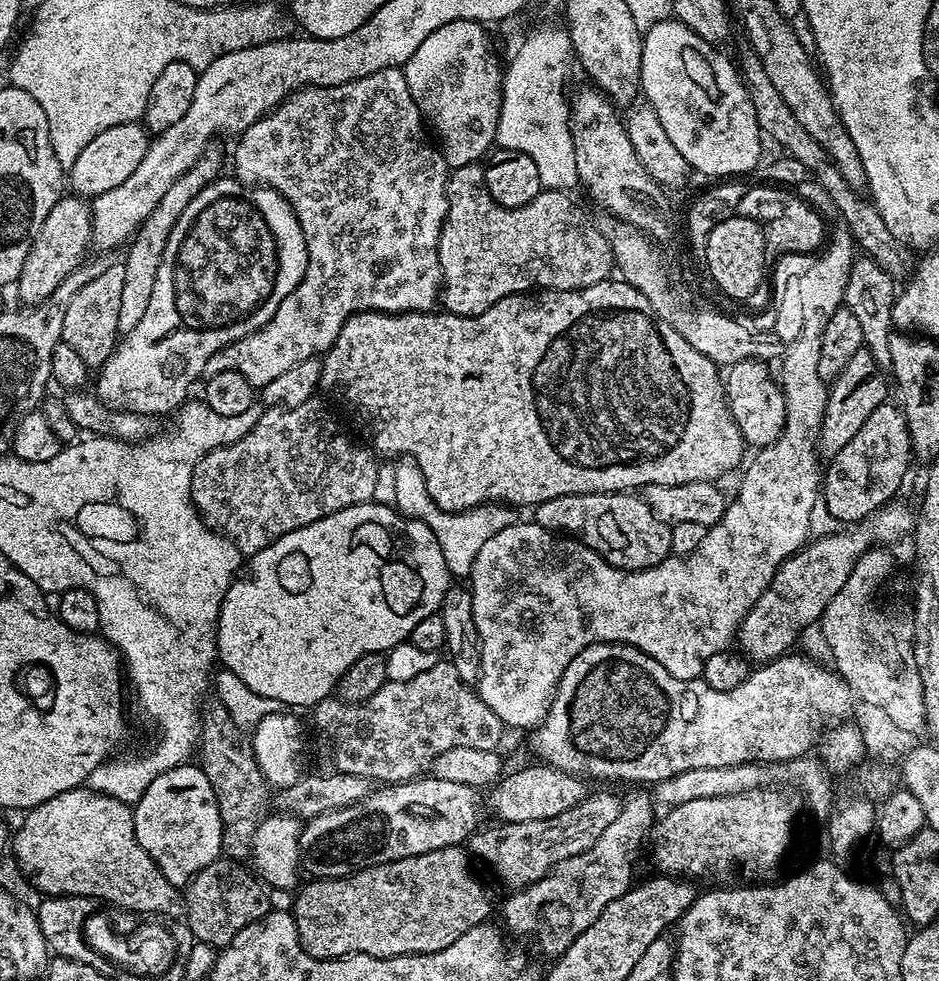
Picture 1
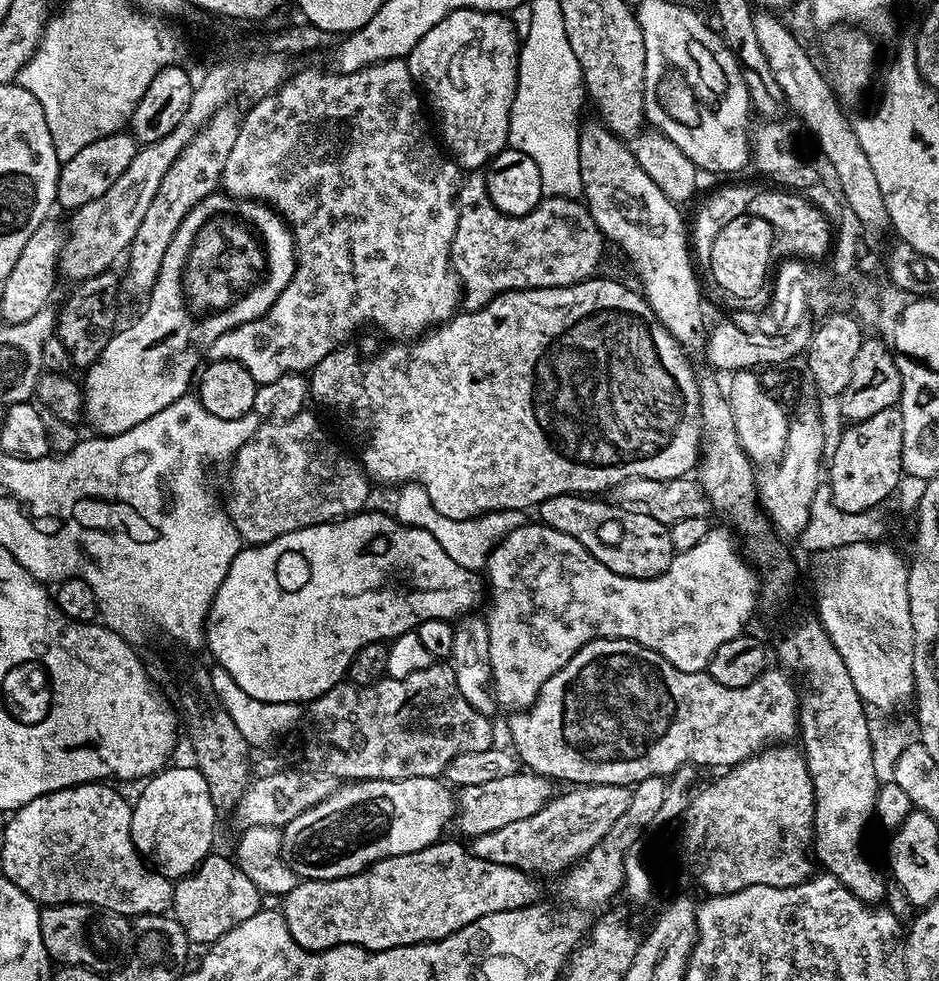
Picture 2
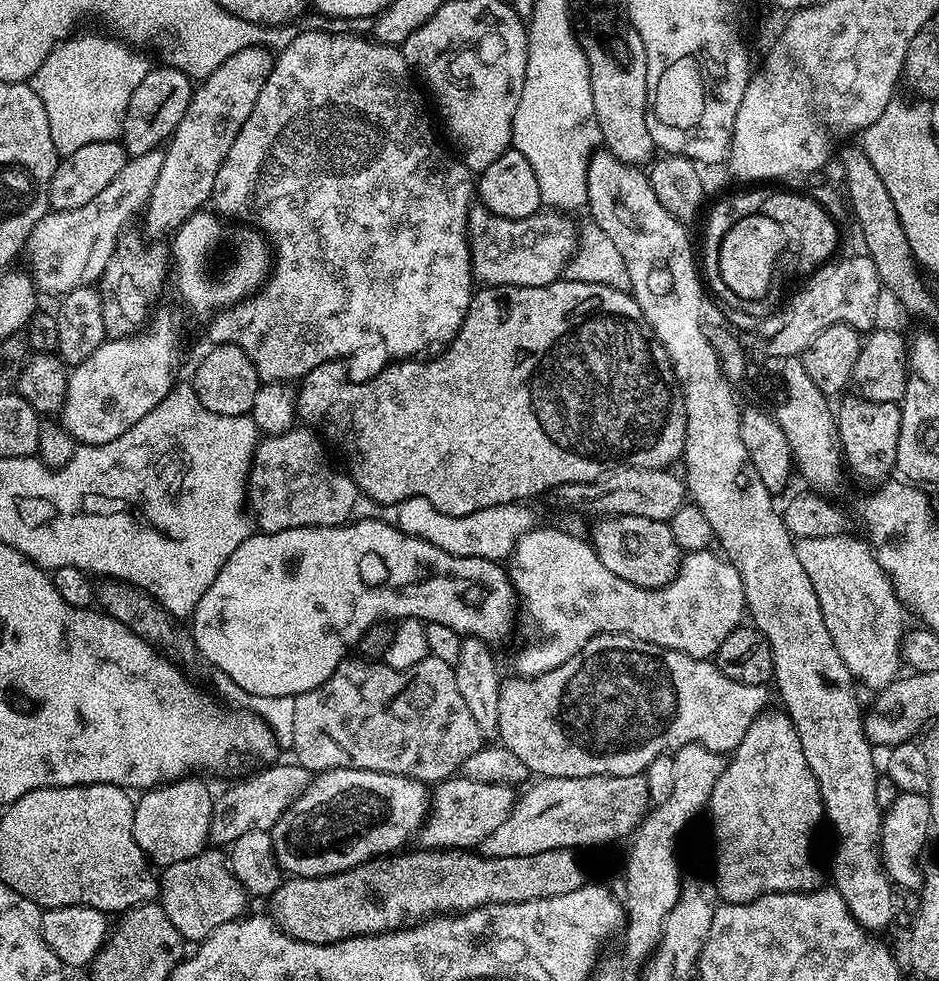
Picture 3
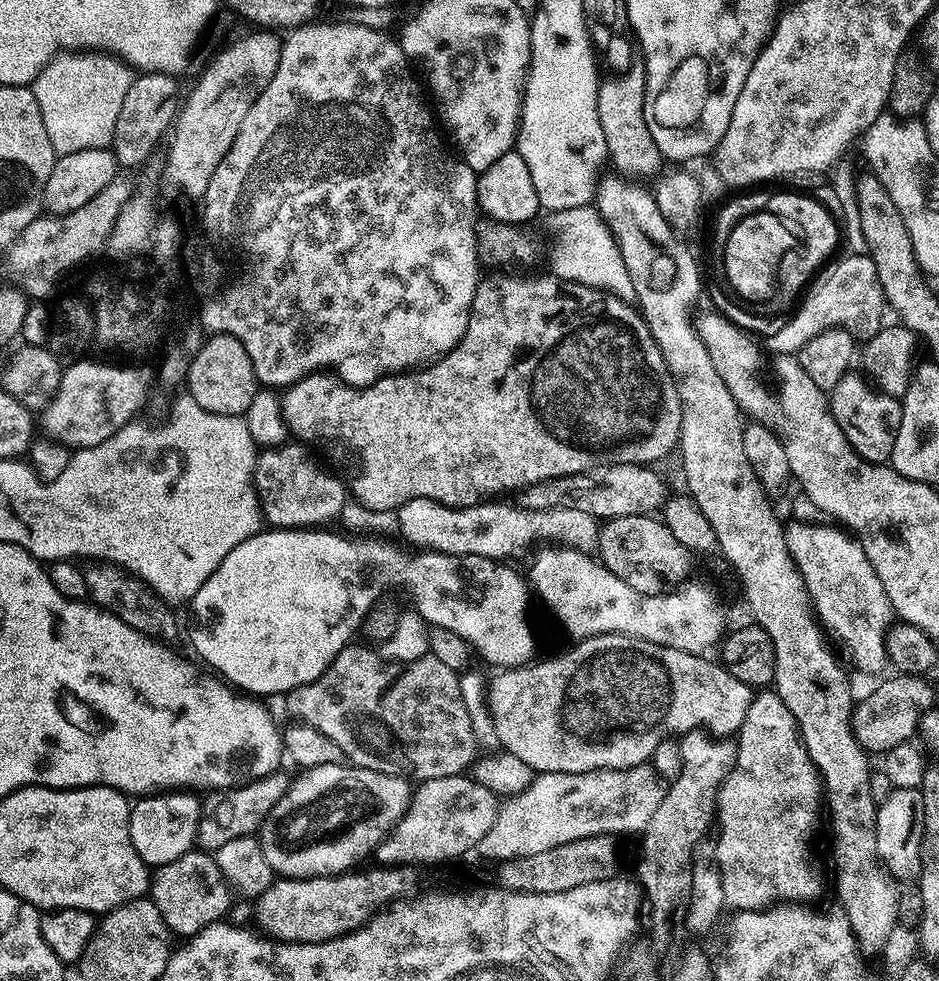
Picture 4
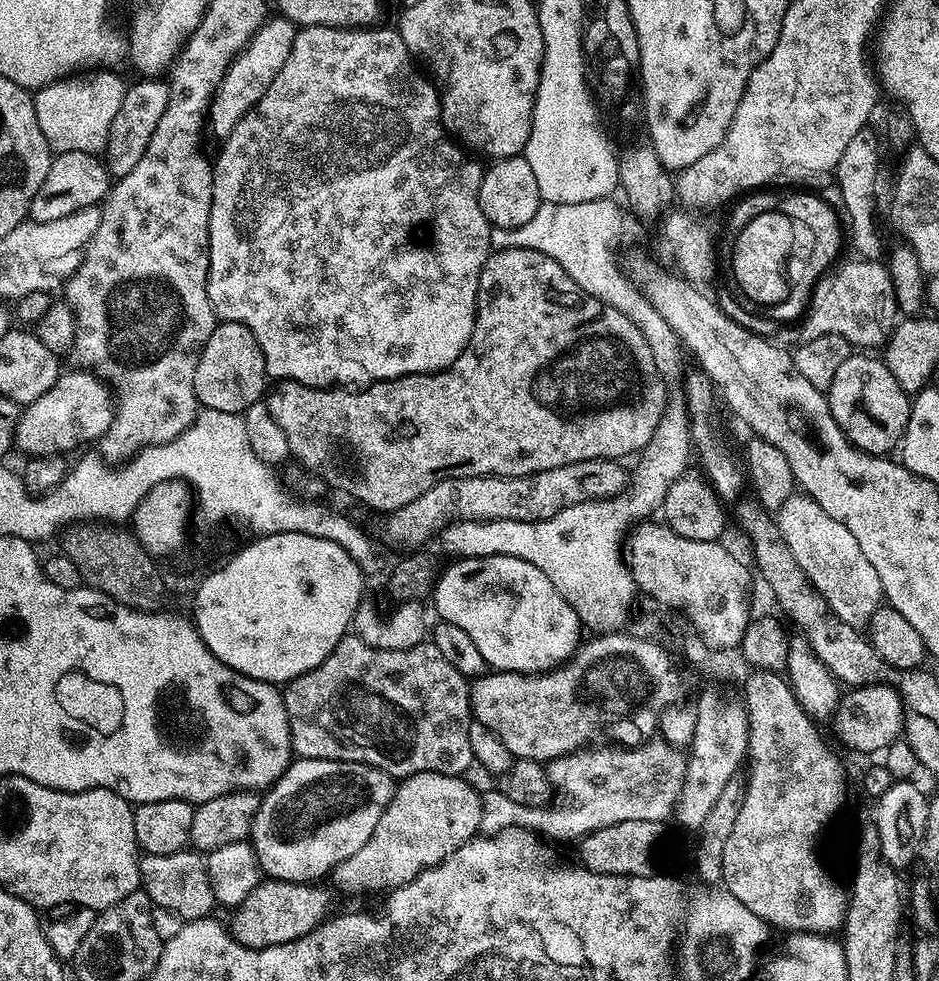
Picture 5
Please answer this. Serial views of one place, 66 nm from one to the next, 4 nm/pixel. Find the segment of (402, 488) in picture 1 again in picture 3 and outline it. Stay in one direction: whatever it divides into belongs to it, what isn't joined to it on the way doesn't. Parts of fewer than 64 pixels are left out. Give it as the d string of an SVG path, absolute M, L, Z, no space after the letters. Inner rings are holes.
M415 496L403 500L395 512L394 523L406 534L429 540L434 546L455 556L486 558L497 562L511 557L513 549L516 548L516 541L527 532L531 532L538 524L535 514L520 502L490 506L469 516L451 516L438 511L426 498Z

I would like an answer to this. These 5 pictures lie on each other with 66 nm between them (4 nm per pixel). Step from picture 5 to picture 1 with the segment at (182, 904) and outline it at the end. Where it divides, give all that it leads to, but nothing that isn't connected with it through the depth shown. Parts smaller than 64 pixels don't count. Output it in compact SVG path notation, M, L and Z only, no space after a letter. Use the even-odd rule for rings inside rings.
M221 858L188 881L183 893L184 916L199 943L209 944L217 950L225 948L243 928L258 922L269 912L265 885L247 867L243 867L243 863Z

